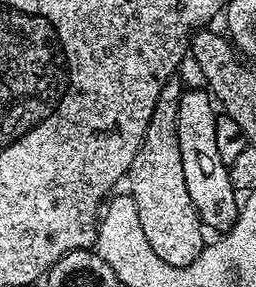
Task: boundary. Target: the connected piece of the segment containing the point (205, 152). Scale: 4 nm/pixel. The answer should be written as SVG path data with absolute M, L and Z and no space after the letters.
M182 90L181 99L177 102L177 136L179 153L183 157L183 177L187 180L187 193L191 193L191 201L202 224L206 228L214 227L217 233L225 233L237 221L239 195L233 190L228 166L223 157L219 157L219 149L215 145L218 112L214 100L208 90L200 90Z

